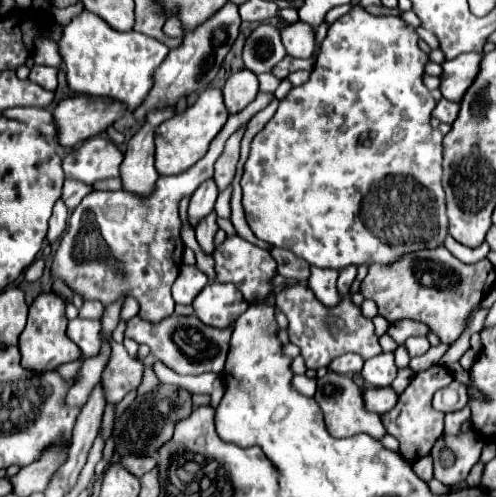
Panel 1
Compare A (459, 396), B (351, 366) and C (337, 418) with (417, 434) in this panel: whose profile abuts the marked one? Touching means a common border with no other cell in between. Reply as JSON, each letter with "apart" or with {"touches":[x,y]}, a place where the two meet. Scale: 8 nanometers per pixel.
{"A":{"touches":[435,393]},"B":"apart","C":{"touches":[383,424]}}

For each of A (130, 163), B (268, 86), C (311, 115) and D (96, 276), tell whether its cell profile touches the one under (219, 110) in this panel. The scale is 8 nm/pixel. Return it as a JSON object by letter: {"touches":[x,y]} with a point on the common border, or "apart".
{"A":{"touches":[154,144]},"B":"apart","C":"apart","D":{"touches":[203,155]}}

